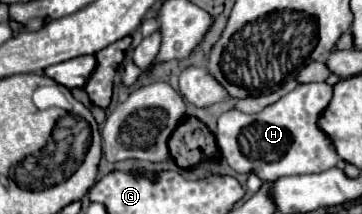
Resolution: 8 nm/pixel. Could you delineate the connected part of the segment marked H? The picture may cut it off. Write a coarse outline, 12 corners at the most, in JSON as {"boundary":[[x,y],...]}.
{"boundary":[[307,83],[261,113],[219,117],[219,153],[275,181],[339,155],[319,117],[333,87]]}

